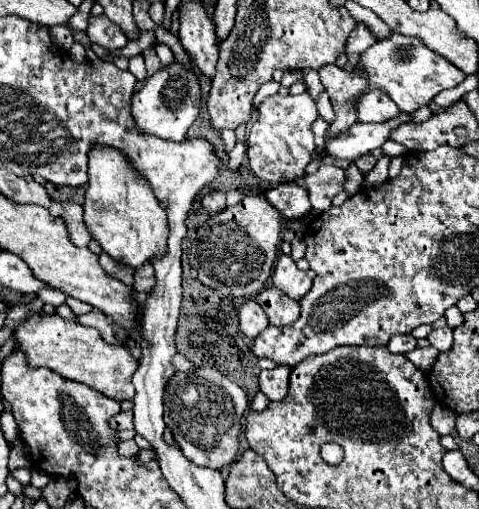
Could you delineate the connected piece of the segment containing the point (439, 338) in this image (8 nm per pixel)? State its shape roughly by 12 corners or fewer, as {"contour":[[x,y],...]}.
{"contour":[[436,328],[428,334],[430,342],[440,352],[452,348],[452,330]]}

